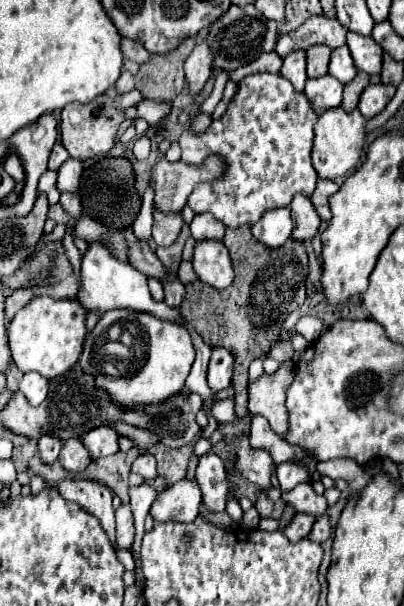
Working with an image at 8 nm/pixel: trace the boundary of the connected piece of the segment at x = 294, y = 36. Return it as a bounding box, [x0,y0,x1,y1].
[276,16,348,58]

